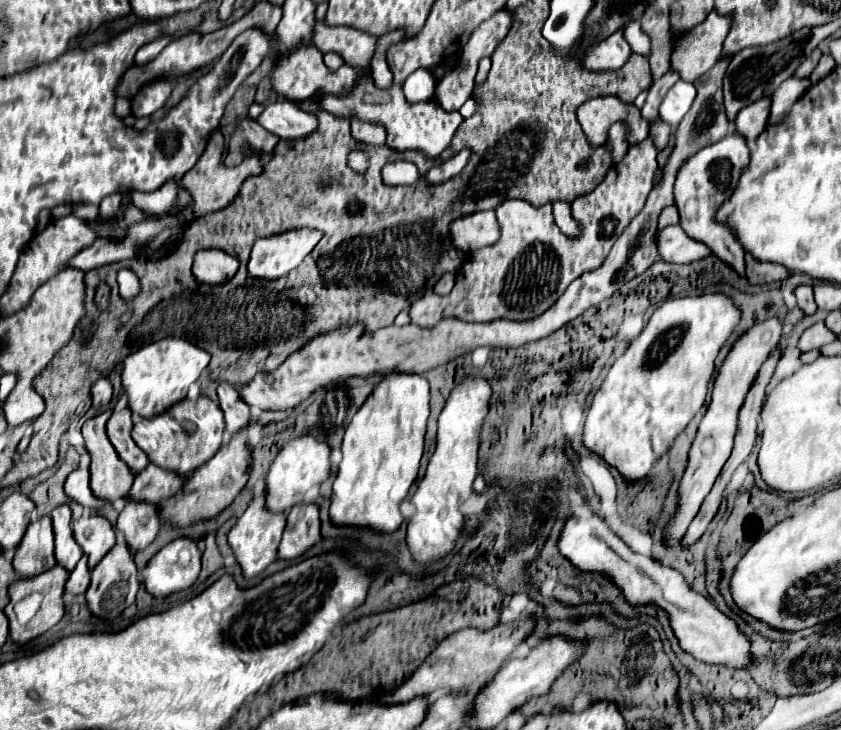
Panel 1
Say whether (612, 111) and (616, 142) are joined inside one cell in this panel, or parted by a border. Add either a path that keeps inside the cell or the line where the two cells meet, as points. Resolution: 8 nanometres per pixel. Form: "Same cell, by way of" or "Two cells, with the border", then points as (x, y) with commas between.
Two cells, with the border (605, 146), (607, 132), (610, 128), (610, 125), (612, 123), (619, 121), (627, 122), (628, 141), (631, 142), (631, 144)

